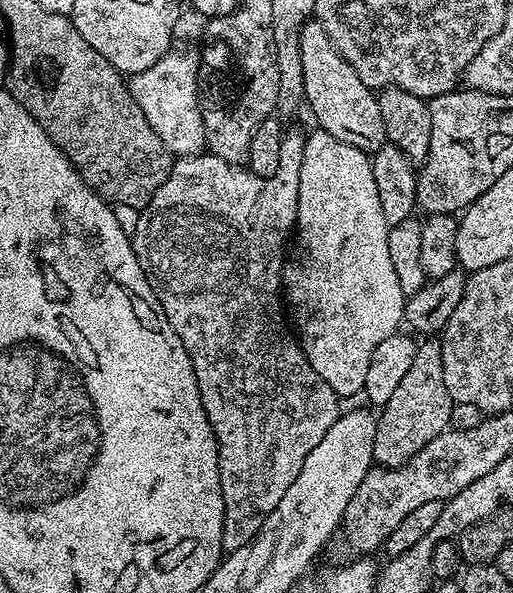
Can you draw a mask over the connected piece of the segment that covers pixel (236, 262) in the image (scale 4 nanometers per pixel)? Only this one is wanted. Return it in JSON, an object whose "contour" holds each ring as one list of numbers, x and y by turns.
{"contour":[[288,130,284,134,281,145,281,165,277,165,277,173,273,173,273,177,268,179,257,177,246,166,223,161,221,157,210,153,176,158,171,164,169,177,165,177,161,189,157,189,157,193,153,193,146,207,140,210,137,229,130,236,133,249,137,253,137,261,149,285,153,285,153,293,157,301,161,301,161,309,165,309,165,317,169,317,169,325,173,325,173,333,177,333,177,337,181,337,181,345,185,345,185,353,189,353,189,361,193,361,193,373,197,373,197,389,201,393,201,405,205,405,205,413,209,417,209,425,213,429,219,450,217,461,221,477,221,497,225,501,221,545,227,553,241,549,241,545,249,545,249,541,257,537,257,529,265,525,265,517,269,517,269,513,277,509,281,497,285,497,285,489,289,489,297,473,301,473,301,465,305,465,305,457,313,453,313,448,321,442,321,437,325,437,325,433,329,433,333,421,337,421,341,414,341,406,339,407,341,399,317,375,316,370,306,359,298,338,293,334,285,318,285,307,281,302,285,252,296,230,298,217,301,159,304,156,306,139,307,135,304,132]]}

